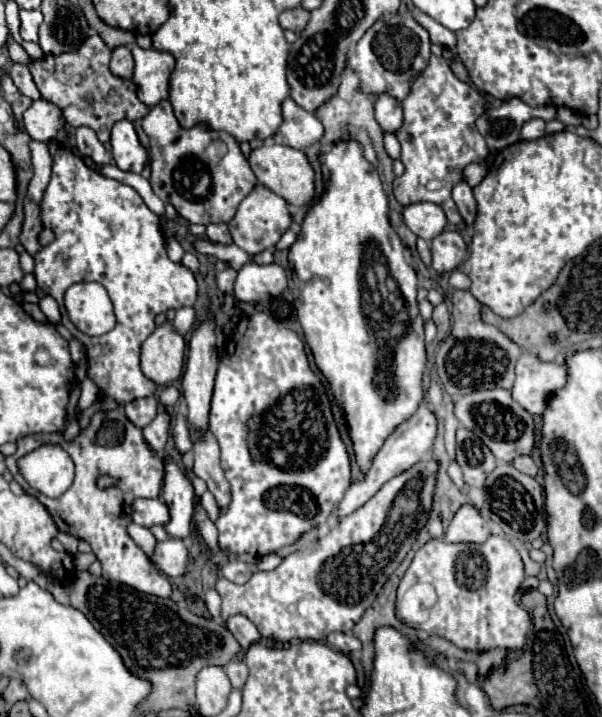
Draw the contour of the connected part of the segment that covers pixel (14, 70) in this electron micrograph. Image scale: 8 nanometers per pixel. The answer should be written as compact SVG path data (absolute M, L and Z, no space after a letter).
M12 64L10 66L10 76L12 76L14 84L18 86L18 90L24 96L28 96L32 100L38 100L40 98L40 92L38 92L38 88L34 84L34 78L32 78L28 66L24 66L24 64Z

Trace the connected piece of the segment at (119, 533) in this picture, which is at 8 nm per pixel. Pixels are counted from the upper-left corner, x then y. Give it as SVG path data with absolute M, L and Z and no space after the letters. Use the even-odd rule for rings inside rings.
M120 408L108 410L108 412L96 412L92 416L90 426L82 430L74 442L66 442L60 432L28 436L24 440L18 440L18 448L12 456L6 458L6 464L14 480L28 494L36 496L40 504L44 504L44 508L50 512L60 532L66 532L66 534L72 534L76 538L90 542L92 552L98 556L102 564L102 576L106 580L128 584L144 594L154 594L160 598L170 596L172 590L170 590L168 578L154 568L150 558L126 534L126 524L132 520L132 508L130 508L132 500L138 496L144 496L144 498L160 496L162 480L164 480L164 462L144 440L142 428L134 426ZM44 444L62 446L70 454L72 462L76 464L74 484L60 498L46 498L42 492L36 492L18 472L18 460L38 450ZM102 476L110 476L116 482L110 488L100 488L96 480Z

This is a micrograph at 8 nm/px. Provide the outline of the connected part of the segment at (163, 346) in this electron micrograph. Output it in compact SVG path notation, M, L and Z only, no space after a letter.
M166 320L160 324L142 344L142 372L156 384L168 384L174 382L182 374L184 366L184 352L186 352L186 340L184 336L174 328L172 320Z

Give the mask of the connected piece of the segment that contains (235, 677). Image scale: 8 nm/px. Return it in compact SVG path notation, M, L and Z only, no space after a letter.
M232 660L232 662L228 662L226 664L226 674L228 674L228 678L230 678L230 684L232 684L232 688L242 688L244 686L244 682L246 682L246 678L248 678L248 668L246 668L246 664L242 662L242 660Z

